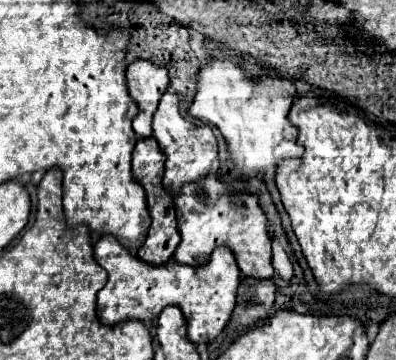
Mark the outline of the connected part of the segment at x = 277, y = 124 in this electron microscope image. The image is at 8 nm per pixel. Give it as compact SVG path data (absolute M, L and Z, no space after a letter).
M212 59L198 73L198 91L188 113L214 125L222 133L230 161L234 163L232 177L264 177L270 167L276 169L284 159L298 159L304 153L304 149L296 145L296 129L288 121L294 95L294 83L274 71L252 79L236 63Z

